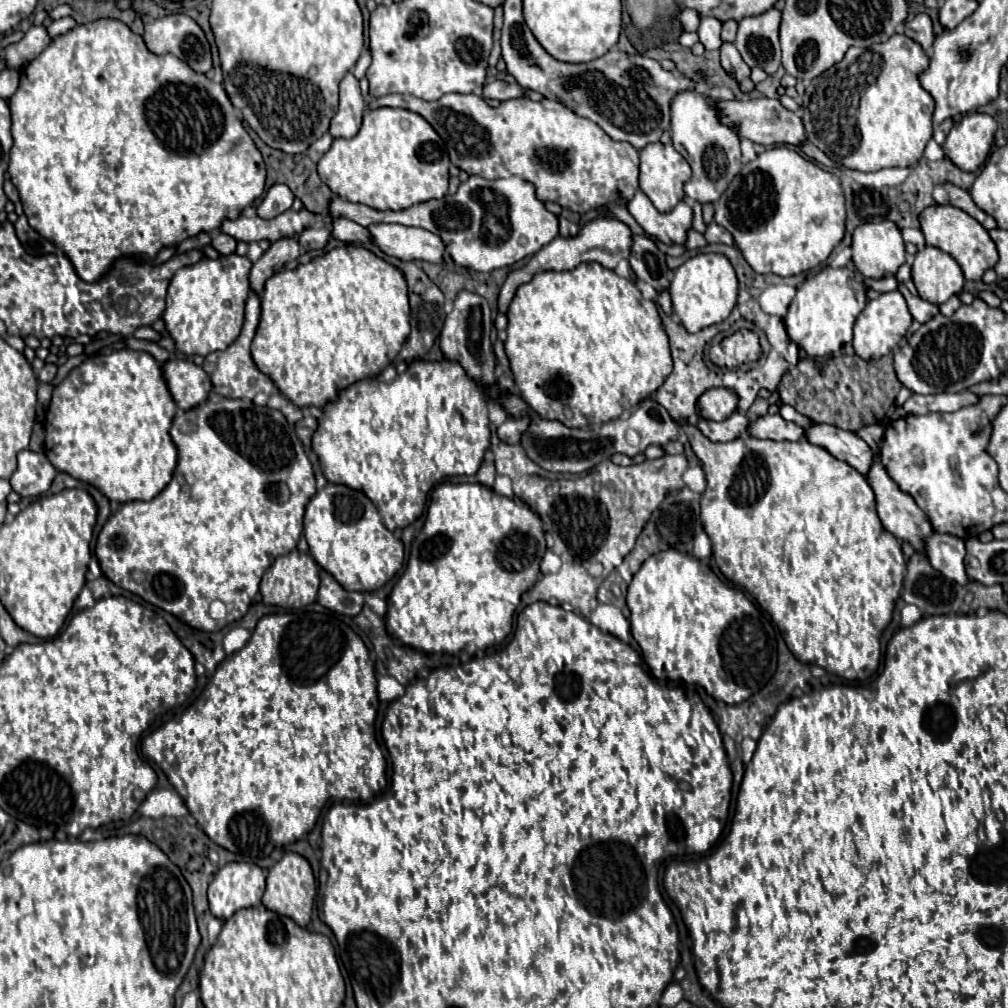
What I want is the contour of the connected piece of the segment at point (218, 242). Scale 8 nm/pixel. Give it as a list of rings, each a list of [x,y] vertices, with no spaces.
[[[215,233],[213,243],[211,243],[221,255],[231,255],[235,251],[235,239],[225,235],[225,233]]]

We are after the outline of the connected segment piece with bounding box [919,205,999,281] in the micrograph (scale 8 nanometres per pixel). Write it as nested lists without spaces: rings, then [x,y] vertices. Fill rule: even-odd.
[[[931,205],[931,207],[927,207],[919,213],[919,225],[921,225],[921,231],[925,235],[927,245],[949,253],[961,265],[961,269],[965,273],[965,279],[979,281],[983,271],[991,269],[999,259],[995,243],[991,241],[987,229],[983,229],[977,219],[973,219],[969,213],[965,213],[959,207]]]

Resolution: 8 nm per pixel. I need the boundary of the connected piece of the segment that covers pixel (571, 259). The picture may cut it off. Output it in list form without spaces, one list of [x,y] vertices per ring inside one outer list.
[[[599,215],[591,221],[587,221],[579,233],[575,237],[555,237],[549,245],[545,245],[539,253],[535,253],[529,263],[525,263],[521,269],[515,269],[507,275],[503,287],[501,287],[501,293],[499,293],[499,301],[497,301],[497,307],[499,307],[499,313],[505,313],[517,287],[521,283],[527,283],[531,281],[531,277],[539,271],[547,271],[547,269],[553,269],[553,271],[563,271],[563,269],[575,269],[579,263],[583,261],[597,261],[601,267],[605,269],[615,269],[617,263],[621,259],[627,259],[629,253],[631,253],[631,243],[633,243],[633,233],[631,229],[619,221],[619,219],[613,219],[613,217],[605,217],[605,215]]]

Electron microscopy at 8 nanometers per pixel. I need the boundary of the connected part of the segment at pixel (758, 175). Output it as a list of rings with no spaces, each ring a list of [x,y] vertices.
[[[787,147],[763,151],[755,161],[743,165],[713,207],[715,223],[733,235],[735,247],[743,253],[751,269],[761,275],[773,273],[779,277],[791,277],[817,267],[831,255],[845,235],[845,199],[839,177]]]

